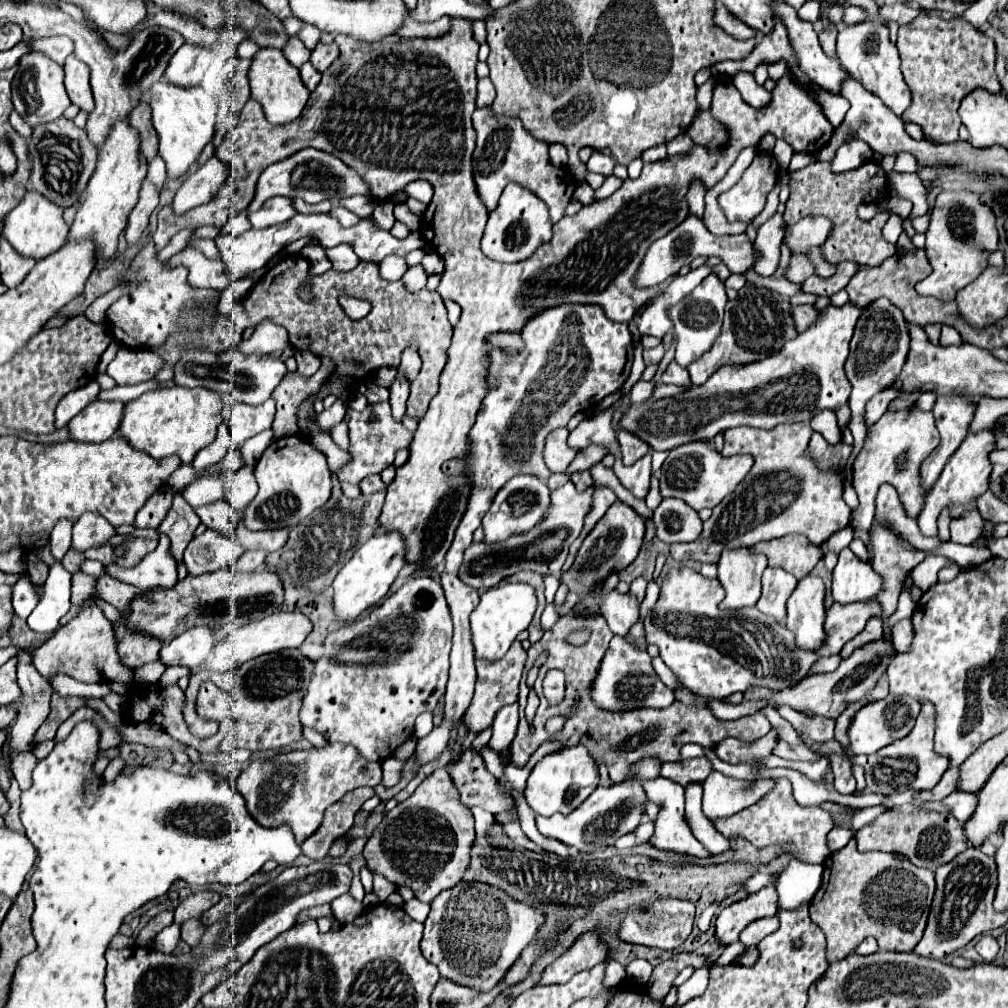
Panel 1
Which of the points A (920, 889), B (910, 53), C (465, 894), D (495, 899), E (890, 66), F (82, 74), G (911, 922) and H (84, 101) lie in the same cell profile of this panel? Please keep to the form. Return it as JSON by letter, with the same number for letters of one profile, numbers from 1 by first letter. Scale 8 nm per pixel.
{"A":1,"B":2,"C":3,"D":3,"E":4,"F":5,"G":1,"H":5}

